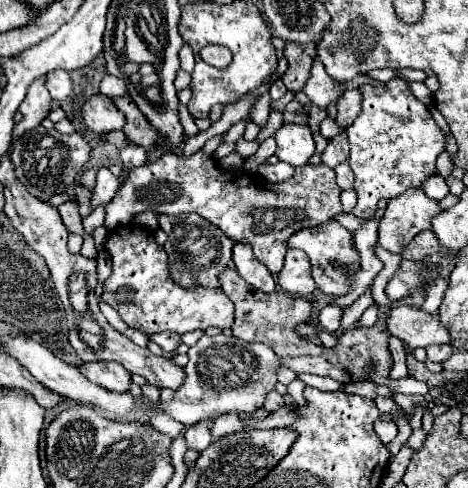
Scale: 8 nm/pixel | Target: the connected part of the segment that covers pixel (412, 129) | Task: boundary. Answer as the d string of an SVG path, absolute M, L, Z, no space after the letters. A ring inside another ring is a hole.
M392 78L386 88L363 84L359 89L363 96L362 114L354 120L352 126L346 128L348 140L350 140L350 160L348 162L354 170L354 176L356 176L354 190L358 192L358 204L354 206L352 214L356 214L358 218L372 218L378 210L376 204L382 198L392 200L408 188L420 188L422 182L438 174L436 158L440 152L446 150L446 140L444 140L440 126L434 122L432 114L428 112L428 108L412 96L406 80Z

